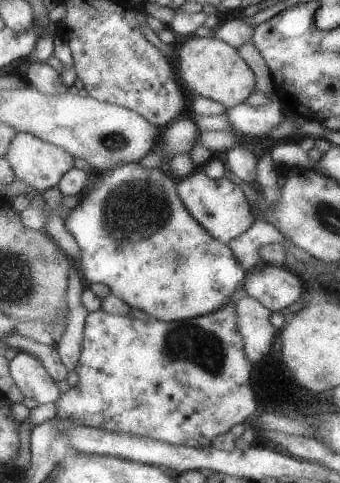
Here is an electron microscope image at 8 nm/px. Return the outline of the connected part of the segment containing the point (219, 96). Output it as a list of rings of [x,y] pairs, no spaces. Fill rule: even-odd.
[[[196,35],[182,38],[176,47],[174,61],[174,72],[184,90],[212,99],[225,108],[240,104],[253,92],[253,72],[238,51],[220,39]]]

